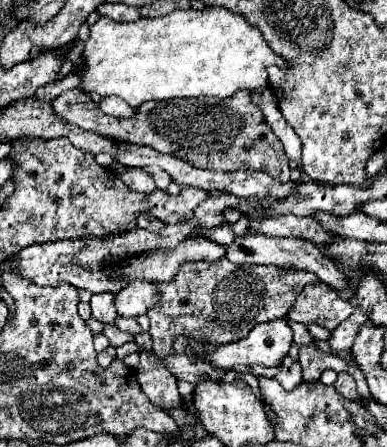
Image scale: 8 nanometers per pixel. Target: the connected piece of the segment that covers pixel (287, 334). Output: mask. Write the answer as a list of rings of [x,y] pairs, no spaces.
[[[279,318],[273,322],[263,322],[261,326],[255,326],[247,338],[243,338],[241,342],[231,342],[229,346],[209,346],[203,342],[203,346],[207,348],[207,354],[203,358],[215,364],[217,368],[225,368],[225,370],[233,366],[249,366],[249,364],[263,364],[263,366],[273,368],[283,362],[291,344],[293,344],[293,332],[291,332],[289,320]]]

